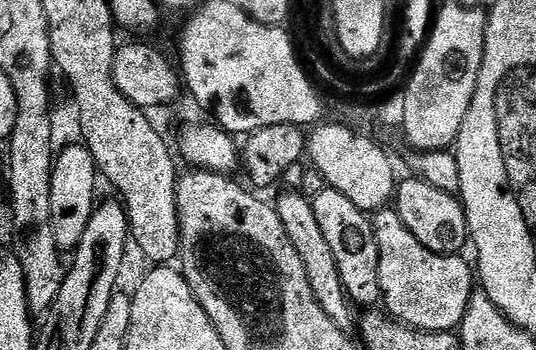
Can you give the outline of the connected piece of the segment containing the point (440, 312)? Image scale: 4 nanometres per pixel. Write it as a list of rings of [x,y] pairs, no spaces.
[[[384,207],[374,214],[373,228],[377,255],[379,256],[379,282],[381,283],[382,304],[387,304],[386,312],[396,321],[419,329],[423,333],[450,333],[458,330],[459,324],[469,303],[471,294],[477,289],[477,273],[463,255],[439,254],[422,246],[405,223],[401,221],[394,208]]]

